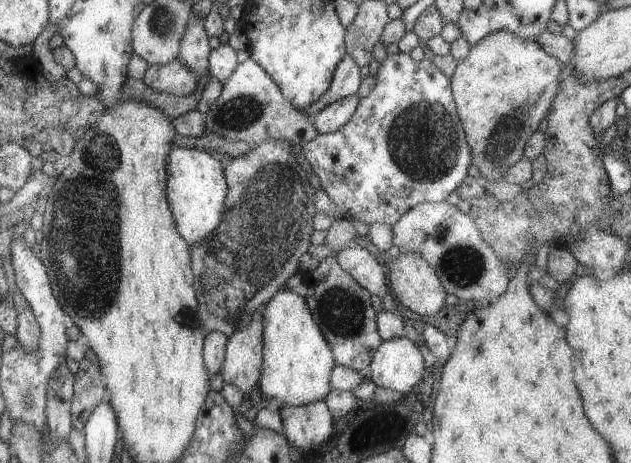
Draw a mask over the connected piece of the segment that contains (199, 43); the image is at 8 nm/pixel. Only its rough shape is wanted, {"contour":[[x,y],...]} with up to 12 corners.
{"contour":[[192,16],[180,61],[198,80],[210,74],[213,52],[205,19]]}

